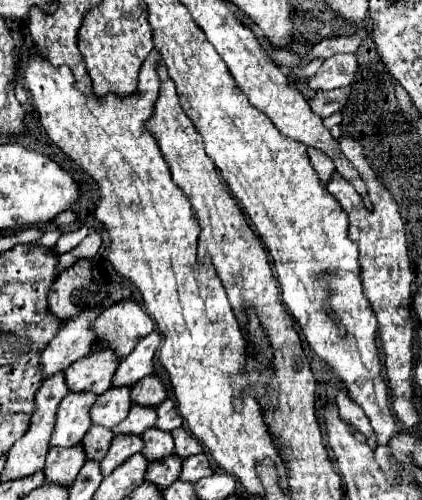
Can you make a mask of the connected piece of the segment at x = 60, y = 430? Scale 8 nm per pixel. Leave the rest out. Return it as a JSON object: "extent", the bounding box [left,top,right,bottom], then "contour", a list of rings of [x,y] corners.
{"extent":[51,392,93,446],"contour":[[[69,392],[57,410],[57,424],[51,436],[51,446],[75,446],[83,440],[85,432],[91,428],[89,408],[93,406],[93,392]]]}

